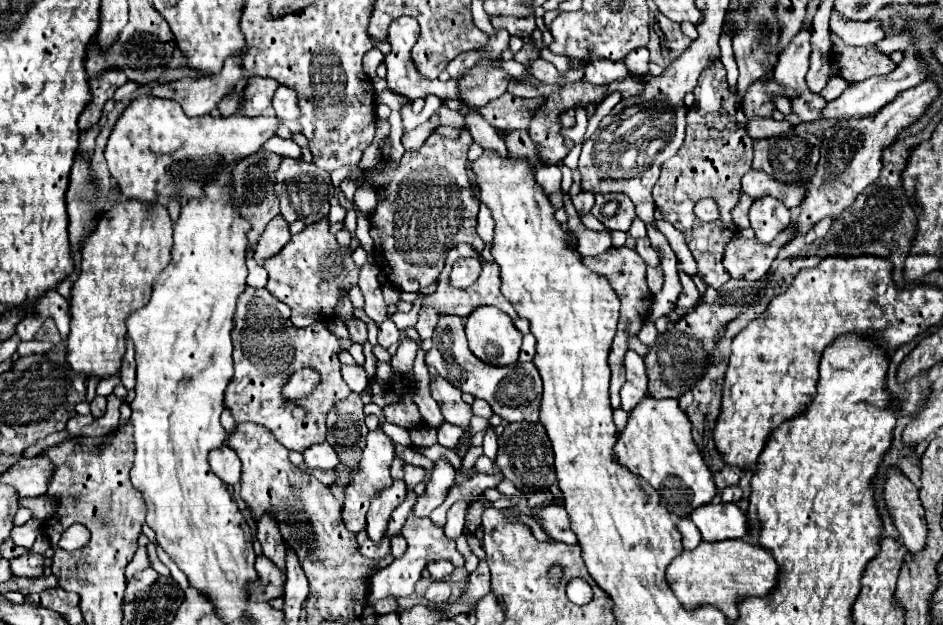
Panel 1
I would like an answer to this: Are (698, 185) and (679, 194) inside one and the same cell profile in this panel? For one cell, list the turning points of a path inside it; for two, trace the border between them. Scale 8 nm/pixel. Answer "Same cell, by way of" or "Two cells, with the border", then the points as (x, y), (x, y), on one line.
Same cell, by way of (678, 190)

